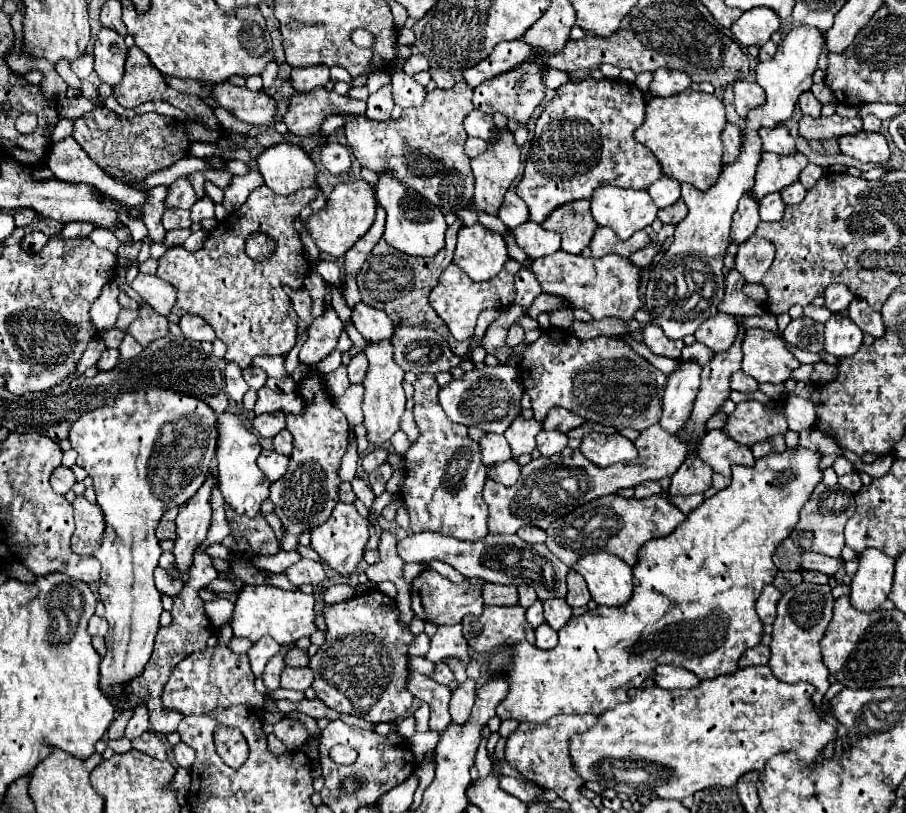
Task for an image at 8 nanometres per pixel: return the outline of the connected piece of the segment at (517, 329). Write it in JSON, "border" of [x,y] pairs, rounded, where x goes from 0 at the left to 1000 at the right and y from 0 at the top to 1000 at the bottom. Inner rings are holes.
{"border":[[[571,396],[562,403],[562,411],[560,411],[560,426],[562,428],[566,428],[566,426],[571,426],[571,423],[575,423],[577,421],[579,412],[579,407]]]}

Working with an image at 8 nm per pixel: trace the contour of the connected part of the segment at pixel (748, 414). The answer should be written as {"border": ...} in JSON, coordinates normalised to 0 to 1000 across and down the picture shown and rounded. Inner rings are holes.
{"border":[[[836,492],[813,497],[811,507],[805,512],[798,526],[811,544],[831,549],[855,534],[869,531],[869,519],[864,512],[864,499],[847,502]]]}

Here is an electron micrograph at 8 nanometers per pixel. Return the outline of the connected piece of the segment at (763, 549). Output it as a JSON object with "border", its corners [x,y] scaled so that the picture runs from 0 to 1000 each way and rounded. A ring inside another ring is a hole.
{"border":[[[880,549],[880,551],[869,551],[866,558],[849,558],[849,563],[838,563],[838,566],[833,566],[833,573],[829,573],[829,576],[825,576],[825,573],[809,573],[809,578],[807,578],[807,598],[805,600],[800,600],[800,603],[791,605],[787,613],[778,615],[741,657],[736,657],[734,662],[723,662],[723,664],[719,664],[716,669],[712,669],[705,677],[705,691],[699,699],[701,728],[699,728],[699,736],[690,745],[681,745],[681,748],[659,745],[657,750],[650,750],[643,758],[630,760],[630,765],[624,772],[617,775],[617,792],[613,797],[608,797],[608,800],[595,800],[588,792],[571,790],[571,792],[566,792],[562,797],[555,797],[549,804],[544,804],[544,809],[540,812],[540,831],[555,829],[560,834],[560,839],[562,839],[560,856],[549,866],[549,881],[553,886],[602,888],[602,886],[606,886],[608,881],[615,881],[615,878],[663,878],[663,876],[681,868],[685,863],[692,863],[694,849],[696,846],[708,846],[710,836],[714,836],[714,834],[719,834],[723,829],[723,817],[725,817],[723,809],[730,802],[749,802],[749,817],[756,819],[758,824],[763,824],[765,829],[769,829],[772,836],[791,834],[796,829],[811,827],[813,824],[813,812],[818,809],[818,804],[825,797],[836,795],[840,790],[840,785],[842,785],[842,768],[838,765],[838,758],[833,753],[833,740],[836,740],[840,726],[847,718],[851,718],[855,706],[858,706],[858,699],[855,699],[855,694],[851,689],[855,674],[873,657],[873,649],[877,649],[877,645],[882,642],[884,622],[895,613],[900,598],[908,588],[904,568],[906,568],[906,556],[904,554],[893,554],[893,551]]]}

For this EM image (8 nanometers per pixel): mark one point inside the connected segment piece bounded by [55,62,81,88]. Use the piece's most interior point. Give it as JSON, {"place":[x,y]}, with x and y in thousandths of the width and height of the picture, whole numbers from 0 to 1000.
{"place":[70,85]}

